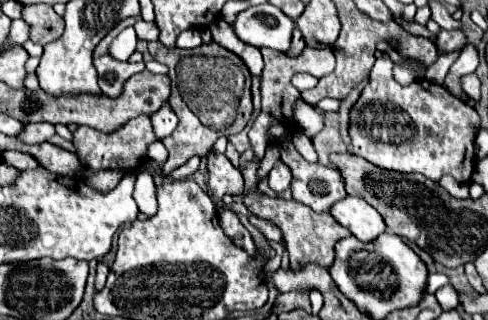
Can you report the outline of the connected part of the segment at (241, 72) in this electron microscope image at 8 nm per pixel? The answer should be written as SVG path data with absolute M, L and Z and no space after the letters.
M151 41L149 53L153 55L153 59L169 67L169 103L179 117L177 129L163 139L163 145L169 151L169 159L161 165L161 169L167 175L169 171L181 167L193 155L207 157L209 149L219 137L231 135L233 131L243 131L243 127L251 119L251 97L243 99L243 93L251 93L251 73L235 53L225 51L215 41L203 43L195 49L169 49L159 41Z

